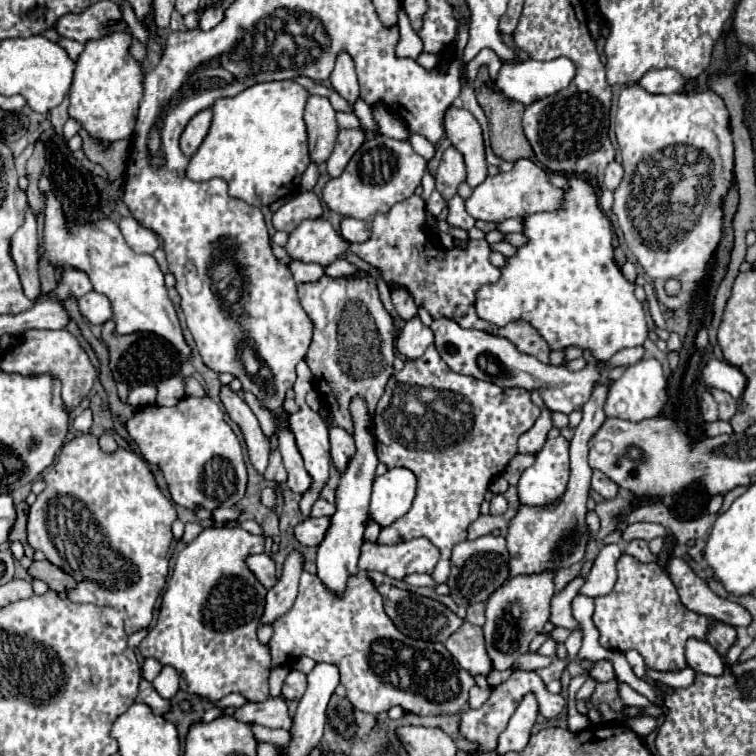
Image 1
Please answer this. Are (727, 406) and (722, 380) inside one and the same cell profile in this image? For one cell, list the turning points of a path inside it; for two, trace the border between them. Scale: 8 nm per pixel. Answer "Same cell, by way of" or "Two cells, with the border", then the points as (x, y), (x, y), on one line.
Two cells, with the border (710, 390), (722, 390), (722, 392), (727, 392), (728, 394), (730, 394), (730, 396), (733, 396), (735, 399), (740, 400)

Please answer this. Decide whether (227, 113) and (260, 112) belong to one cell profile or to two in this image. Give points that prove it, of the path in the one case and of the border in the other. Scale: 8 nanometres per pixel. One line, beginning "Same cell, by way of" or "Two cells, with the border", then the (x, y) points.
Same cell, by way of (243, 109)

